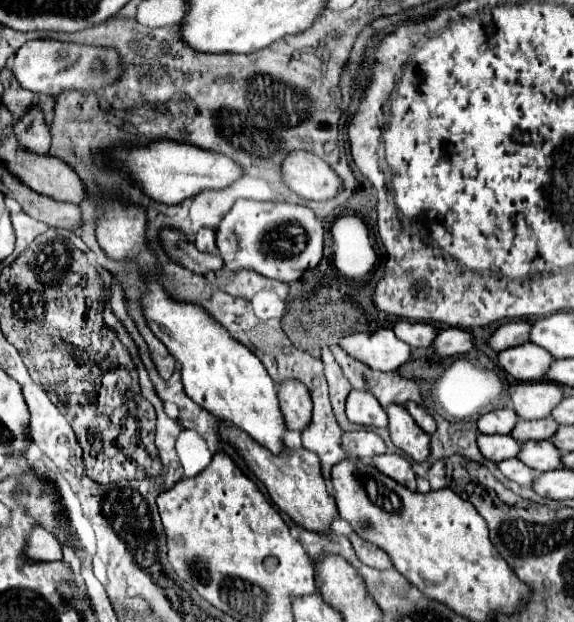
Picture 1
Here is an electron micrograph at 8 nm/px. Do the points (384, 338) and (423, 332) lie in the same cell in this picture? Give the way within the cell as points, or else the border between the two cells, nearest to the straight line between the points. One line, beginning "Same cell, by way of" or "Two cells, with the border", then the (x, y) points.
Two cells, with the border (391, 325), (395, 330), (396, 336), (398, 338), (401, 338), (404, 342), (407, 342), (411, 346), (412, 350)

